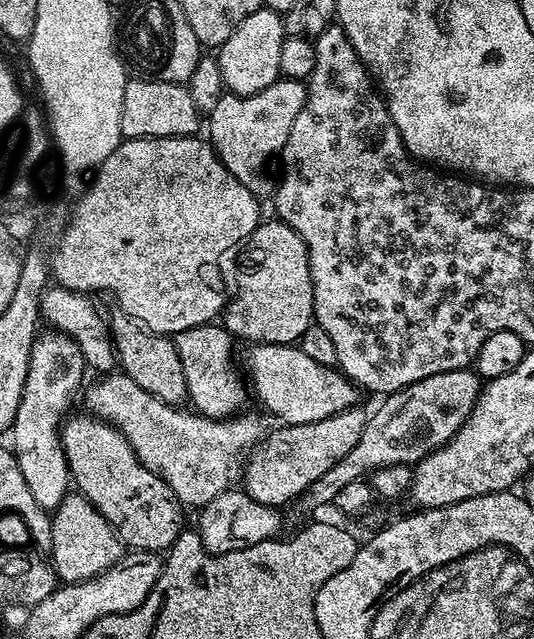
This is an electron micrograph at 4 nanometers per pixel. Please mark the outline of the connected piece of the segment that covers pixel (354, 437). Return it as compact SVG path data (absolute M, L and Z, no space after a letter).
M353 406L322 422L289 424L277 427L277 432L269 431L266 439L257 444L247 457L246 467L242 472L243 491L266 506L283 509L283 504L290 503L295 496L303 497L308 487L318 482L318 478L322 478L322 474L326 474L330 466L342 462L342 458L346 458L346 454L350 454L350 450L358 446L365 419L366 412L360 406Z

